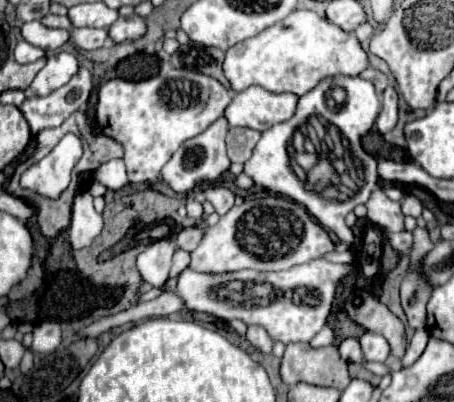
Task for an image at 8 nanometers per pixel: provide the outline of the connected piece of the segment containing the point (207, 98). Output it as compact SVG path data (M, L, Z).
M166 68L166 70L160 70L156 76L148 80L140 80L140 82L122 80L122 78L112 78L108 82L102 82L98 88L96 120L98 126L102 128L102 134L118 140L124 146L124 162L126 162L128 180L132 184L154 182L160 178L162 166L182 146L182 142L198 136L214 120L218 120L228 108L230 100L232 100L232 94L218 80L210 76L202 76L200 72L190 72L186 68Z

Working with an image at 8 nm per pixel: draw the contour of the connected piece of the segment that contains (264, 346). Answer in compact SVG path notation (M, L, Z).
M250 326L248 332L246 332L246 336L248 336L248 340L250 340L250 344L252 344L254 348L262 350L264 354L270 354L270 352L272 352L274 340L270 340L268 332L266 332L262 326Z

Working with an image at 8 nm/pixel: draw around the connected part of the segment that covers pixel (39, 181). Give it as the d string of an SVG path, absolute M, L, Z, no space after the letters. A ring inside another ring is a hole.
M66 134L58 146L38 164L22 174L20 184L46 198L58 198L70 184L70 172L82 156L82 142L76 134Z

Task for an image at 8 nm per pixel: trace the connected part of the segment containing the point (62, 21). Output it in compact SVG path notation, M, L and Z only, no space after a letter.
M46 14L42 20L40 20L44 26L48 28L66 28L70 30L72 24L70 24L70 18L68 16L54 16L54 14Z

